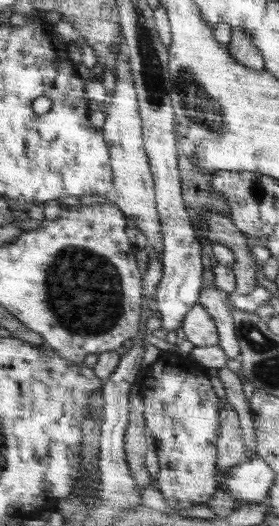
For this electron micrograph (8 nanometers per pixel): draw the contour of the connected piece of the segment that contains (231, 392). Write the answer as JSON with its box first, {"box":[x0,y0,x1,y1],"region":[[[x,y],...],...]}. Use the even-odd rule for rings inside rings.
{"box":[218,366,256,450],"region":[[[227,366],[219,369],[218,376],[224,385],[228,404],[238,413],[238,422],[240,423],[244,445],[249,450],[255,450],[256,440],[253,414],[249,406],[249,401],[242,391],[242,381]]]}

